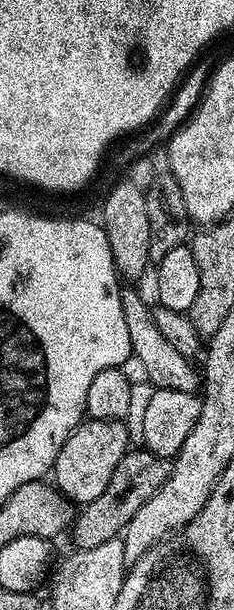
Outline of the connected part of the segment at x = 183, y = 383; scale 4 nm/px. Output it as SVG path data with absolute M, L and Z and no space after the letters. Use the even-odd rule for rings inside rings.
M125 285L121 288L125 335L131 337L132 358L137 359L142 373L153 382L154 388L179 389L183 393L196 392L202 386L203 379L198 368L197 371L193 368L194 360L190 356L179 353L179 349L175 349L175 345L171 345L171 341L167 341L167 337L163 337L163 333L159 333L153 320L150 304L145 304L141 300L140 293L133 287L136 286Z

